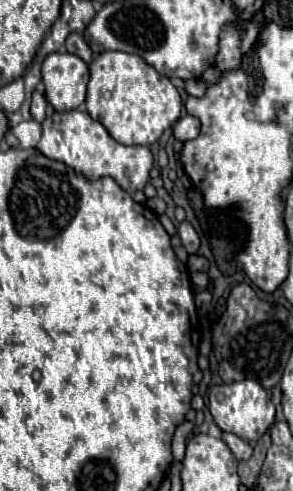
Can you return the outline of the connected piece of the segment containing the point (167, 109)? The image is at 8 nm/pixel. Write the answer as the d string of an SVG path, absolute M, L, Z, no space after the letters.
M102 52L90 64L86 106L88 114L100 120L116 142L150 146L180 118L182 98L176 86L144 58L128 52Z

